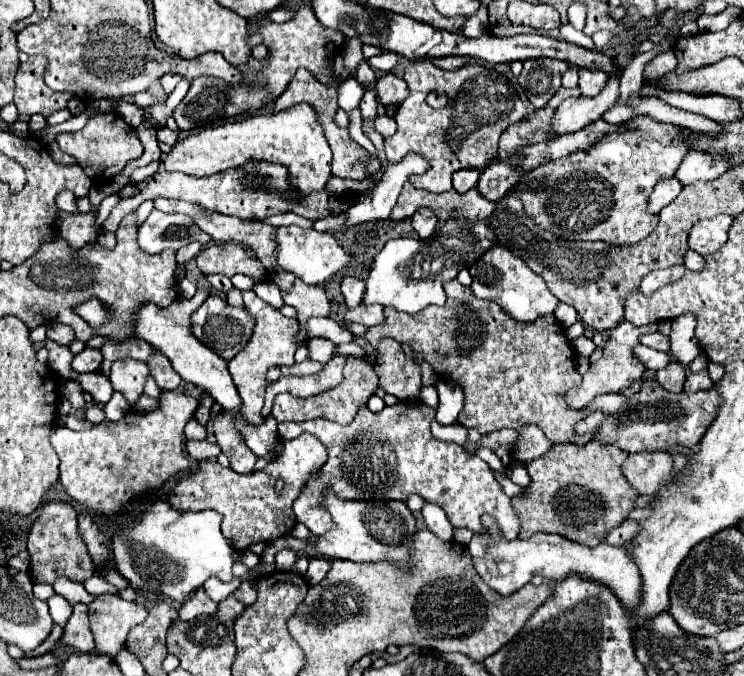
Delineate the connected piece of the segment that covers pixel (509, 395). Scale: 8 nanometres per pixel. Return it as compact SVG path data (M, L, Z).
M456 279L444 283L446 305L430 305L416 315L384 309L386 323L368 329L366 339L376 347L380 337L410 343L412 349L434 367L440 379L458 383L464 391L464 409L458 423L474 427L482 435L496 429L534 423L552 443L578 443L586 445L596 433L578 437L574 425L594 411L618 413L628 405L626 395L600 395L588 407L574 411L562 401L562 395L582 383L576 371L576 353L562 333L562 325L554 315L540 317L534 323L518 323L508 317L494 301L474 297L470 287L460 285Z

